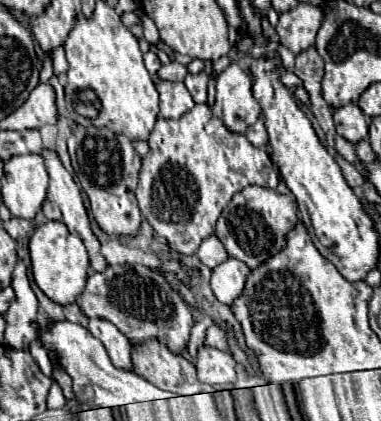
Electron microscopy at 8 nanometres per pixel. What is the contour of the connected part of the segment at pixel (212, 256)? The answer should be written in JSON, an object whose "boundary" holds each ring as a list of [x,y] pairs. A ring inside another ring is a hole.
{"boundary":[[[213,235],[213,237],[207,237],[207,239],[201,243],[201,247],[199,247],[199,251],[197,251],[197,257],[199,257],[201,263],[207,265],[209,269],[215,269],[217,265],[221,265],[221,263],[225,263],[225,261],[229,259],[229,255],[225,253],[221,241],[219,241],[215,235]]]}

